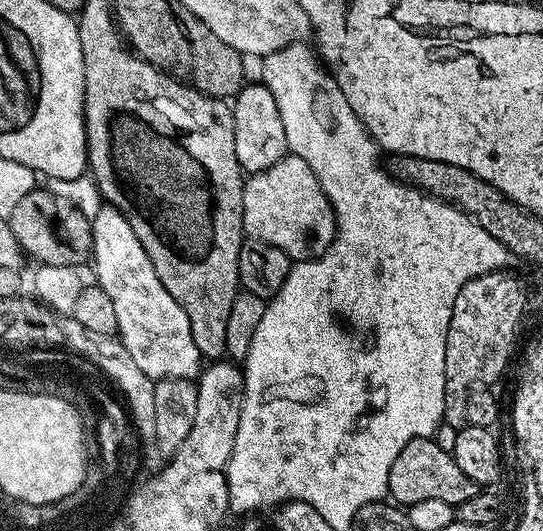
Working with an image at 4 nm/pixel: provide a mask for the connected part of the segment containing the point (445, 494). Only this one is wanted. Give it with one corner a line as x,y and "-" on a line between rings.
435,439
411,440
394,458
394,466
390,466
390,482
388,483
388,496
397,505
407,506
414,502
426,502
429,498
438,498
453,506
474,498
478,486
458,467
451,453
446,453
435,442

